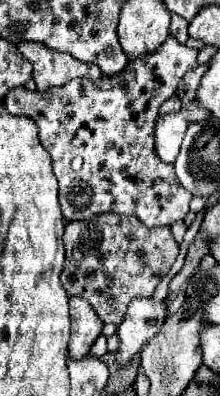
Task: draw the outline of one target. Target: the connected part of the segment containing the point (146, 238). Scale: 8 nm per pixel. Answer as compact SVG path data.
M99 214L89 220L73 220L65 226L65 268L61 274L61 284L67 290L69 296L85 298L95 312L103 318L105 324L119 326L125 318L127 304L135 296L153 296L157 284L161 282L161 276L169 272L173 266L179 244L175 242L169 228L147 228L139 218L135 216L119 216L119 214Z

